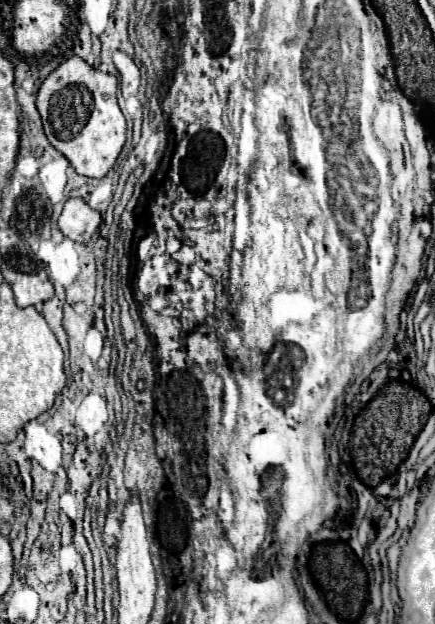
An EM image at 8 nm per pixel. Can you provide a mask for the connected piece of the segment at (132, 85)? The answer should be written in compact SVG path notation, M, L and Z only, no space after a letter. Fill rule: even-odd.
M115 52L113 62L121 76L121 94L123 94L123 98L129 98L131 94L135 94L139 90L139 68L123 52Z

